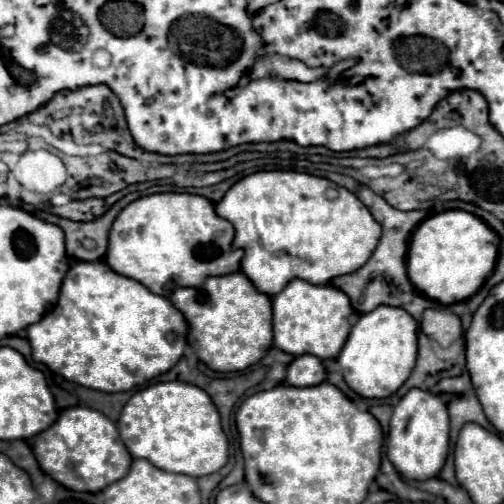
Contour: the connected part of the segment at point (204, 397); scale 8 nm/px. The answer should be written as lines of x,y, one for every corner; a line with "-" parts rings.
168,381
168,383
154,383
154,385
140,389
124,405
122,415
118,419
118,431
132,457
148,459
158,469
164,469
170,473
202,477
202,475
216,473
218,469
222,469
228,463
228,437
222,431
220,413
216,409
216,405
212,403
210,395
192,383

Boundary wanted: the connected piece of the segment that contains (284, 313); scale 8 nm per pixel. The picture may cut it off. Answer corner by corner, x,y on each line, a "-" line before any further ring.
292,279
284,291
272,297
274,311
274,345
292,355
316,355
320,359
334,359
344,347
350,321
352,305
348,295
334,285
312,285
302,279

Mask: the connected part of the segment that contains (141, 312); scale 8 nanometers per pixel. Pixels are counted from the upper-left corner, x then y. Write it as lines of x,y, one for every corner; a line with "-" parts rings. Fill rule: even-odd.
78,261
58,293
58,305
28,327
32,357
78,385
104,393
130,391
170,371
184,353
188,323
162,295
118,275
106,261

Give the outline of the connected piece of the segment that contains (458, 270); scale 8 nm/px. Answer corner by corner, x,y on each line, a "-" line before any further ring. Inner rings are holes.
462,211
436,213
416,227
408,251
408,277
412,285
426,297
452,305
472,297
492,275
498,259
500,235
480,217

